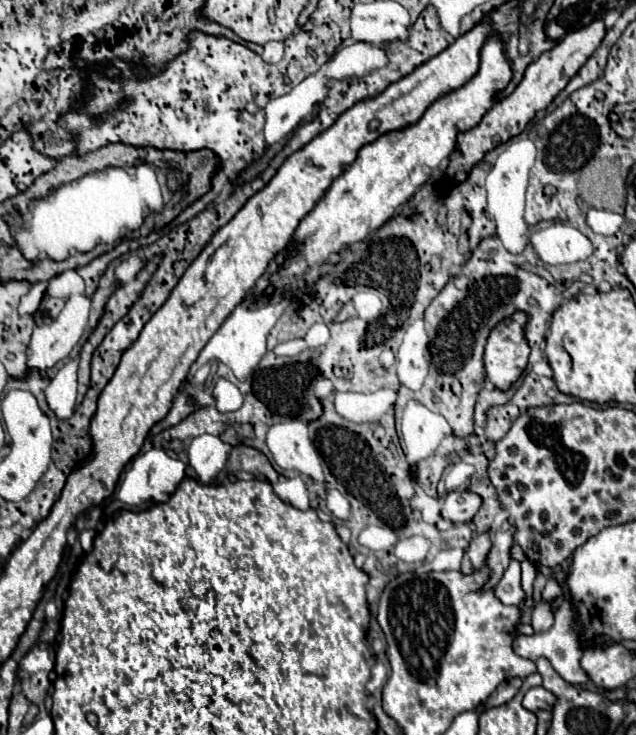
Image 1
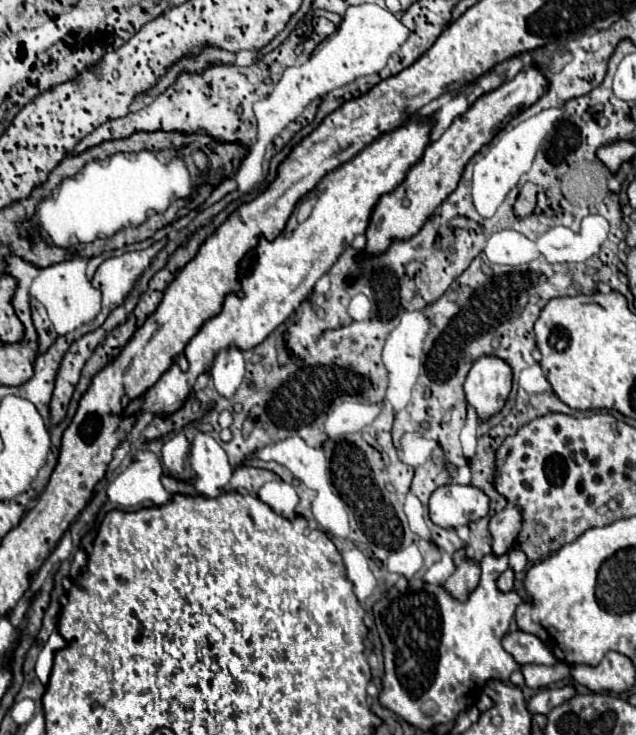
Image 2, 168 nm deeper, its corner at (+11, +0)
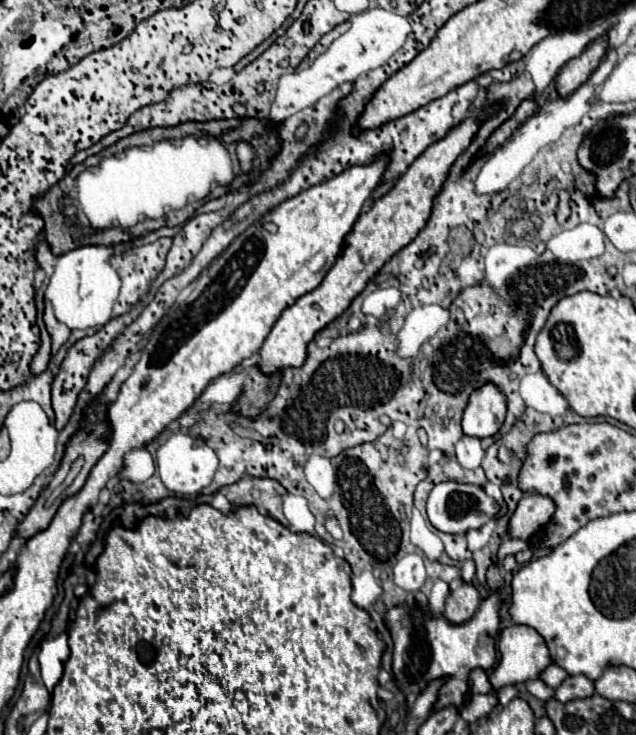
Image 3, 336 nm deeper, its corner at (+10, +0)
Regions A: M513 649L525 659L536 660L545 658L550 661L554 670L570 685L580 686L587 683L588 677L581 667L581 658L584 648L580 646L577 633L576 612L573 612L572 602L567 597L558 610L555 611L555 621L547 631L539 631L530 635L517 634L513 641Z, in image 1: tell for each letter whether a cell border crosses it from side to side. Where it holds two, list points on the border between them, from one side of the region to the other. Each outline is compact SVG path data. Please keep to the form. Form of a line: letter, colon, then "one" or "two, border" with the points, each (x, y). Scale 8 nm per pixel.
A: one

